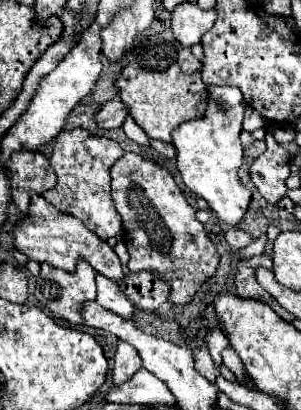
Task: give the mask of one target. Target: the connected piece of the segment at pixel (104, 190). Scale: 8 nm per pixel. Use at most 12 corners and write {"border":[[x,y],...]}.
{"border":[[86,129],[54,139],[44,199],[106,241],[122,231],[108,169],[124,149]]}

